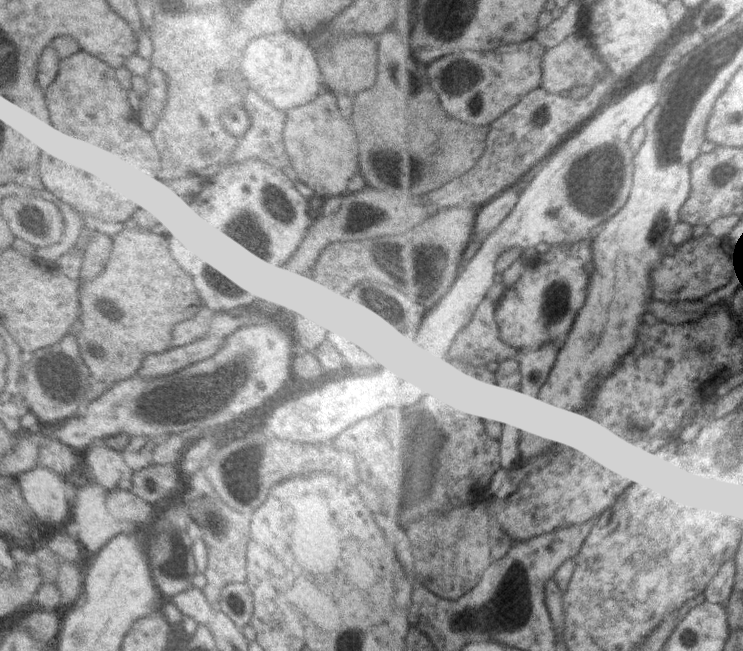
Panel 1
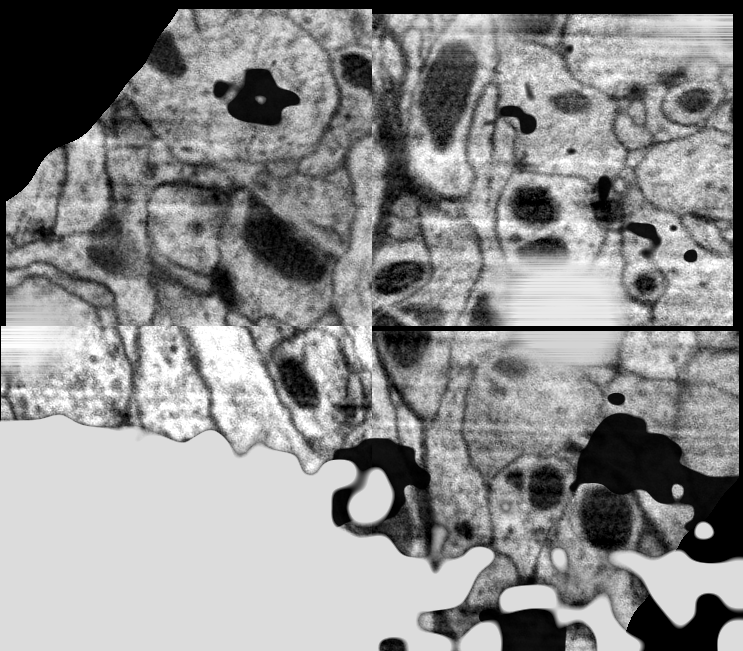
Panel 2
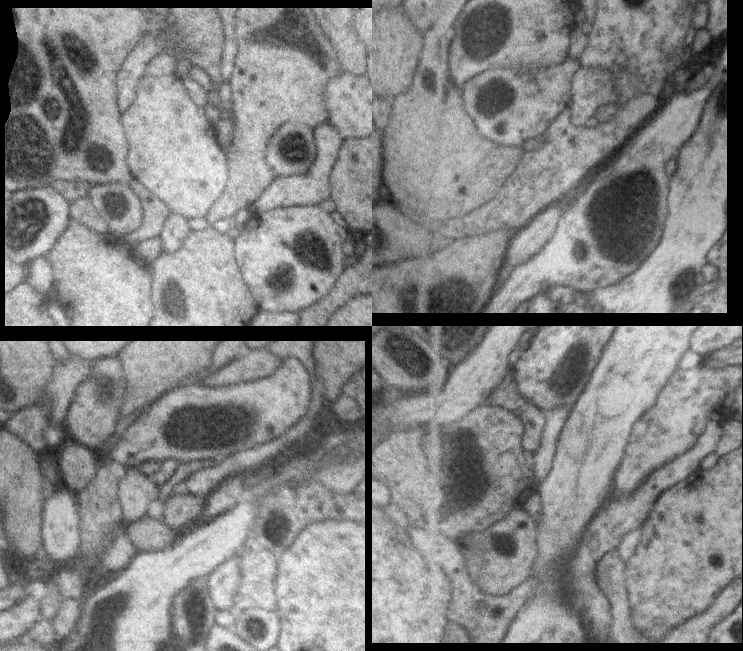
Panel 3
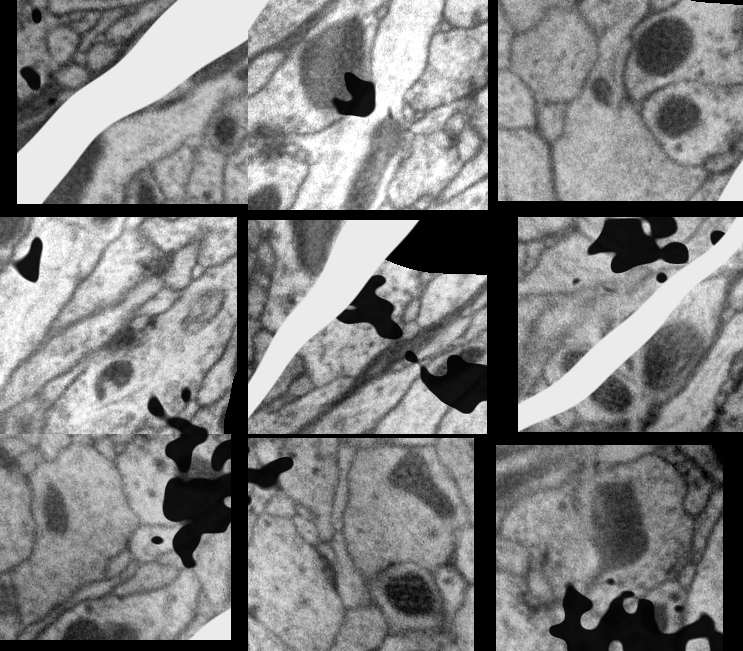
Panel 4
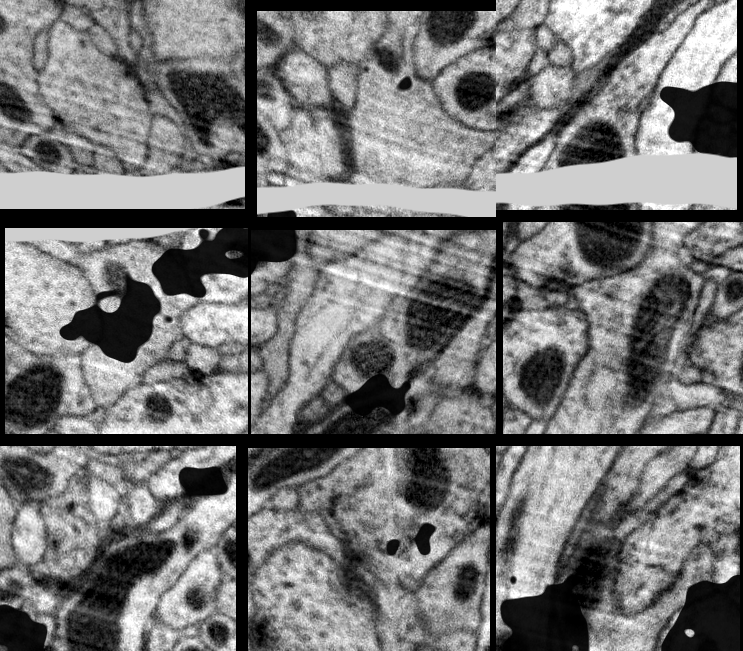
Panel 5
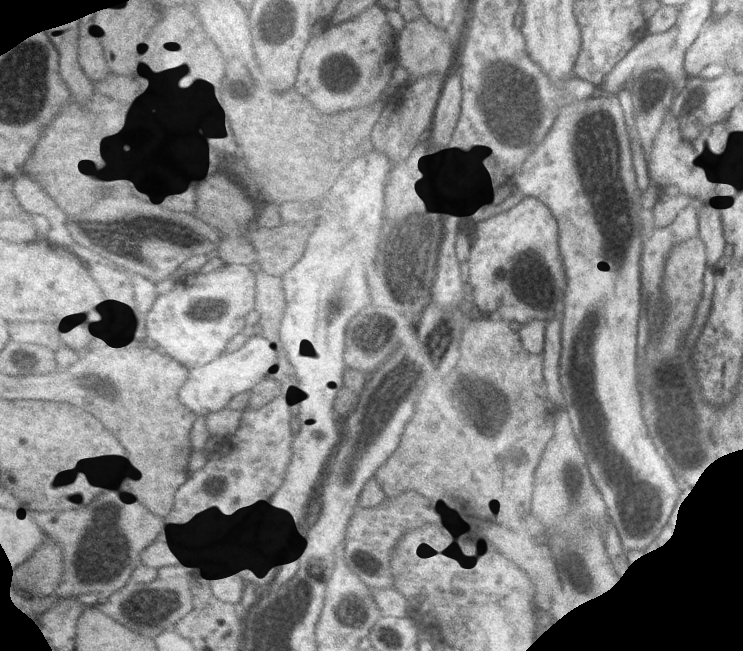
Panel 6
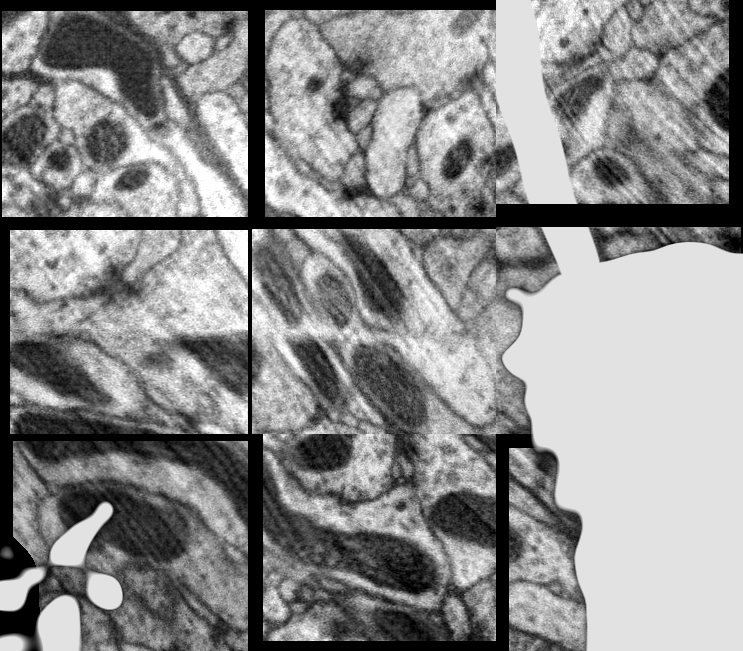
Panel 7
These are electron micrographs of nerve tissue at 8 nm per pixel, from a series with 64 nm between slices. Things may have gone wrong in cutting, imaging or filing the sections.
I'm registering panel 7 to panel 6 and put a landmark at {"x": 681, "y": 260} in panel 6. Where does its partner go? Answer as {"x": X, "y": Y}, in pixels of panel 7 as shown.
{"x": 241, "y": 601}

